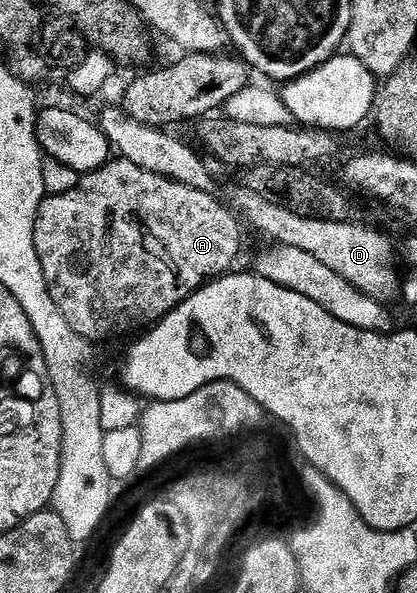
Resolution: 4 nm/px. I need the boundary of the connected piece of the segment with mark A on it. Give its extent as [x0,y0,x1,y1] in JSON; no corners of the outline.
[34,156,242,344]

